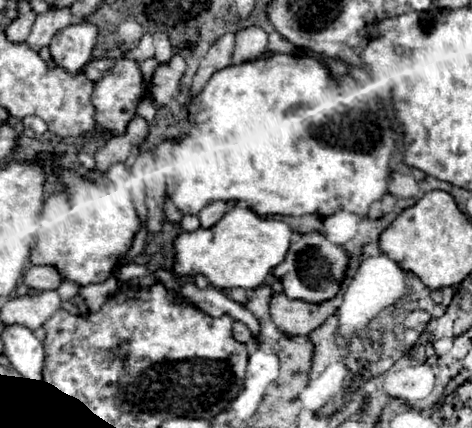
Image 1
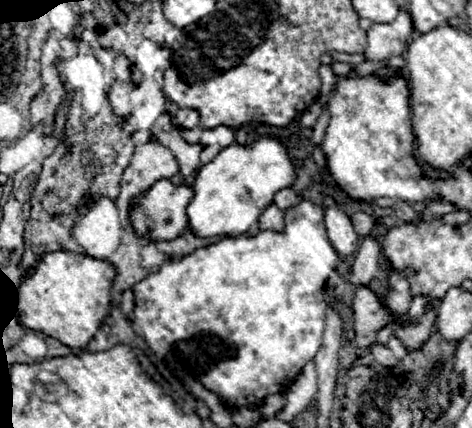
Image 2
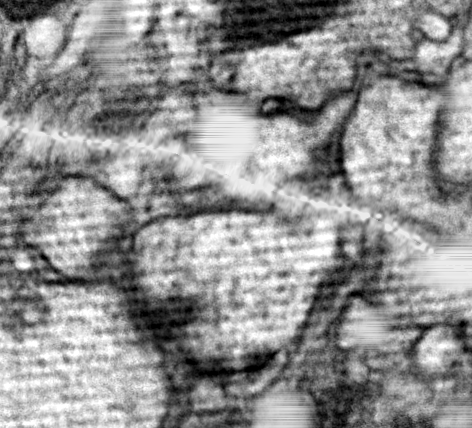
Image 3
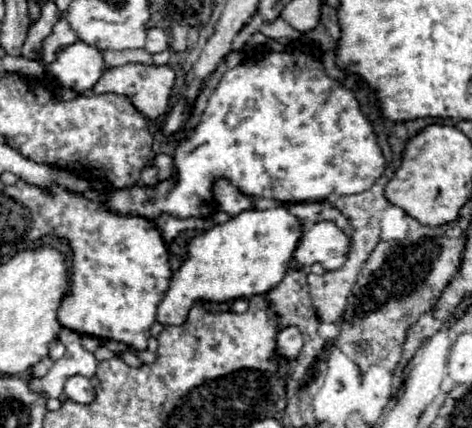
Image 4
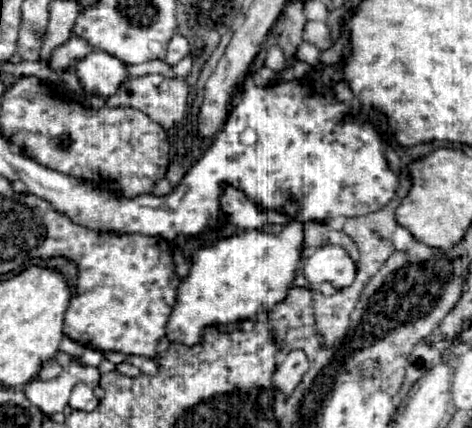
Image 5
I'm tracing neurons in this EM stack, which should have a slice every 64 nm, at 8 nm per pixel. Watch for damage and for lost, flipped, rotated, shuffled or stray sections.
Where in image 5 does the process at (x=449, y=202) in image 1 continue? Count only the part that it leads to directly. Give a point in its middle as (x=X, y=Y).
(x=448, y=188)

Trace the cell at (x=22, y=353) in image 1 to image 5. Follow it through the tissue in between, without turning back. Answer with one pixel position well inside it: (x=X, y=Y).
(x=83, y=399)

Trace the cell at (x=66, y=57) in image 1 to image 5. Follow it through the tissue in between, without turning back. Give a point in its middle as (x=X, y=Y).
(x=100, y=73)

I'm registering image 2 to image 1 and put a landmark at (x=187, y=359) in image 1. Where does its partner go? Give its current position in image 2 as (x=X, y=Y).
(x=220, y=73)

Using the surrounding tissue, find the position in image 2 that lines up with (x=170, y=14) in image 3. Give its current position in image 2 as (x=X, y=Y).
(x=124, y=69)

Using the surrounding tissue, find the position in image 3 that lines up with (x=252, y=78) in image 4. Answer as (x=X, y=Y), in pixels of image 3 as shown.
(x=262, y=335)

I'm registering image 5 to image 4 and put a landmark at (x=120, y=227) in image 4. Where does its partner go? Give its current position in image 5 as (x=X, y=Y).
(x=132, y=240)

